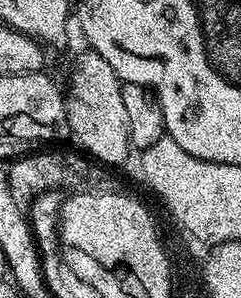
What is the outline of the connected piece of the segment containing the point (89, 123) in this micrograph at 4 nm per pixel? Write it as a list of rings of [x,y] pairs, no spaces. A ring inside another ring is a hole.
[[[93,49],[85,50],[75,57],[70,69],[70,81],[64,93],[66,116],[73,138],[81,145],[79,148],[97,162],[112,167],[124,162],[130,154],[122,82],[104,57]]]

